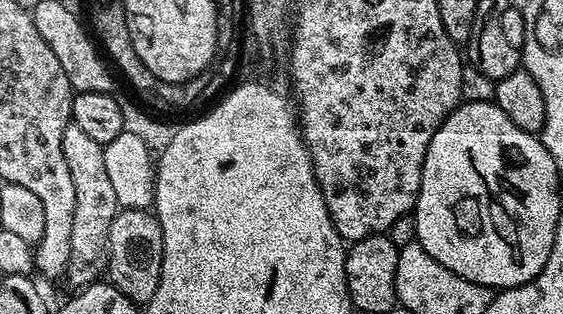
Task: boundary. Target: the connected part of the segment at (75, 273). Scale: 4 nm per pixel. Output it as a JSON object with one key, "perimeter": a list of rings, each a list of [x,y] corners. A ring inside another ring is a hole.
{"perimeter":[[[74,123],[65,127],[65,135],[61,139],[61,151],[65,151],[65,164],[69,166],[69,175],[73,179],[73,235],[69,235],[69,263],[65,281],[72,285],[72,290],[86,289],[104,276],[107,267],[107,244],[109,243],[109,223],[113,223],[116,213],[121,206],[117,195],[113,192],[113,183],[109,183],[109,171],[105,171],[104,146],[89,139],[81,127]]]}

